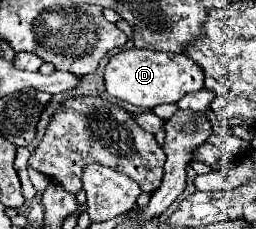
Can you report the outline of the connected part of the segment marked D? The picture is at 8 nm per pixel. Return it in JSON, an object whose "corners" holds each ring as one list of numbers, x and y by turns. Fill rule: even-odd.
{"corners":[[121,50,105,66,105,88,111,96,135,104,139,108,153,108,157,104,177,102,189,92,203,88,203,70,185,54,153,52,153,50]]}

